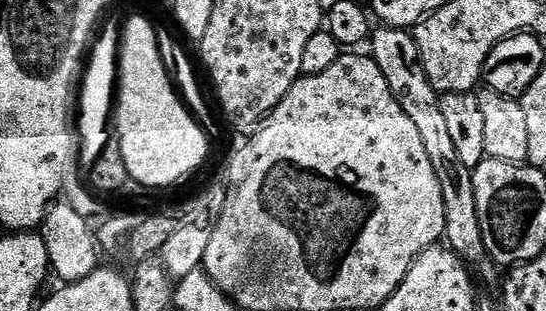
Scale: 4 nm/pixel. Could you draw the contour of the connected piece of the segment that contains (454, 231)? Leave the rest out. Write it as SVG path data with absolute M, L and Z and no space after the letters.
M379 25L369 36L370 47L370 58L374 59L381 69L397 105L405 109L405 117L409 117L409 121L413 121L413 126L417 128L417 133L421 133L425 154L433 164L433 173L437 173L437 181L441 185L441 197L445 197L446 242L460 259L474 268L477 275L479 270L480 280L483 278L489 286L498 288L501 283L500 268L495 260L489 257L489 245L483 240L481 233L481 221L477 217L477 193L473 193L472 168L467 167L465 161L461 161L461 153L457 153L457 148L453 145L445 116L441 114L440 92L435 90L421 65L414 34L402 27Z

